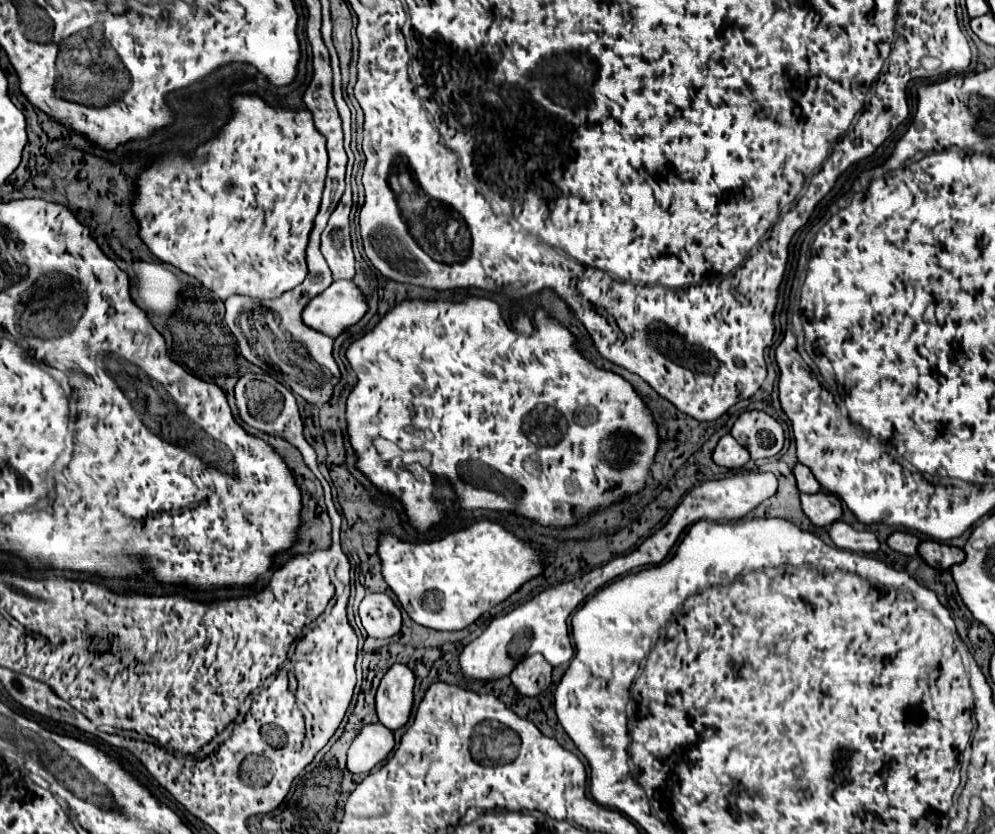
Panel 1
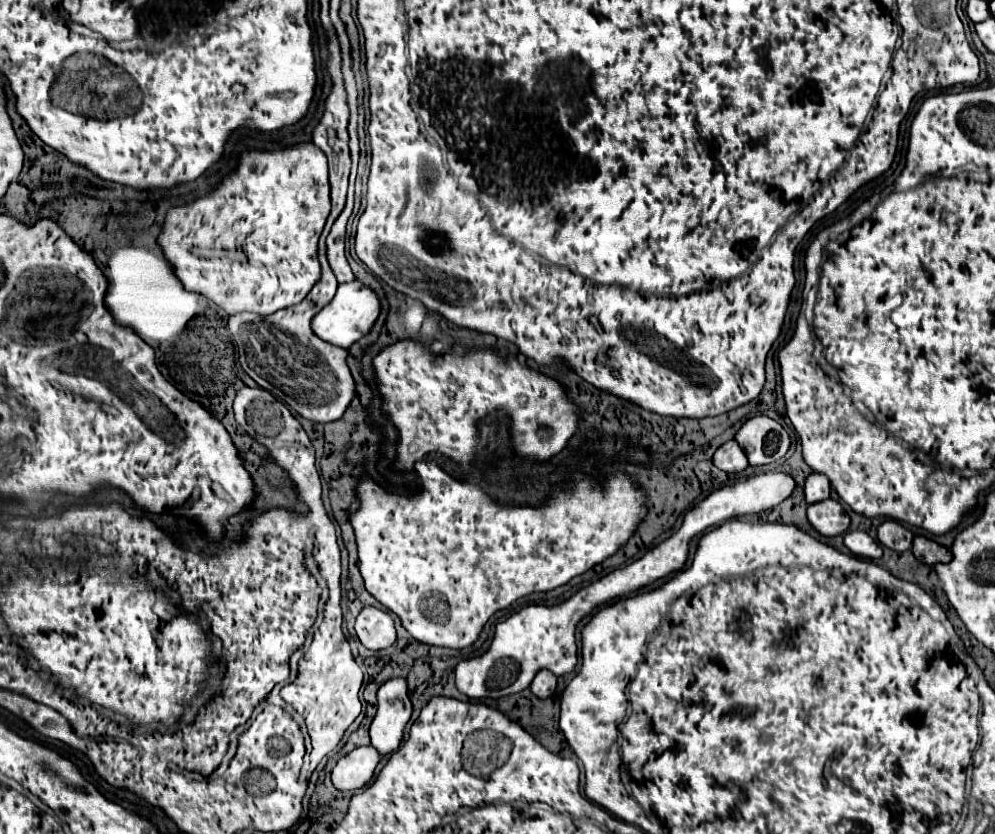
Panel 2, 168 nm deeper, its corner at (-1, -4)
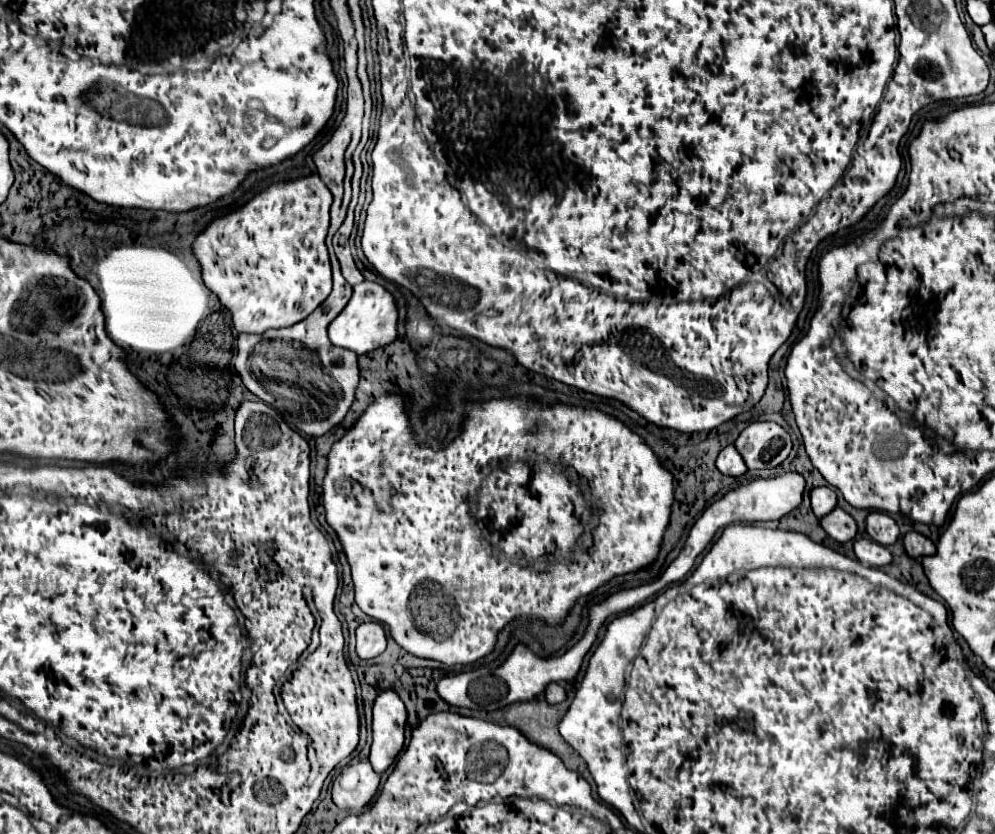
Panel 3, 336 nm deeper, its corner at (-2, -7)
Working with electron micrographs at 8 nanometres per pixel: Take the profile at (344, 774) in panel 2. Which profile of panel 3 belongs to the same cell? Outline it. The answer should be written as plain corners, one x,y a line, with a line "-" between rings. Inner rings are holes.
349,763
341,775
333,781
333,803
339,809
361,811
375,797
379,787
379,775
369,763

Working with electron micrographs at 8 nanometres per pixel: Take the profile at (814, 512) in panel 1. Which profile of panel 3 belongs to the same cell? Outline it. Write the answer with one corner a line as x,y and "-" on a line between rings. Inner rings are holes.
835,507
829,515
825,515
821,519
821,527
839,543
847,543
857,535
855,519
849,513
845,513
841,507

